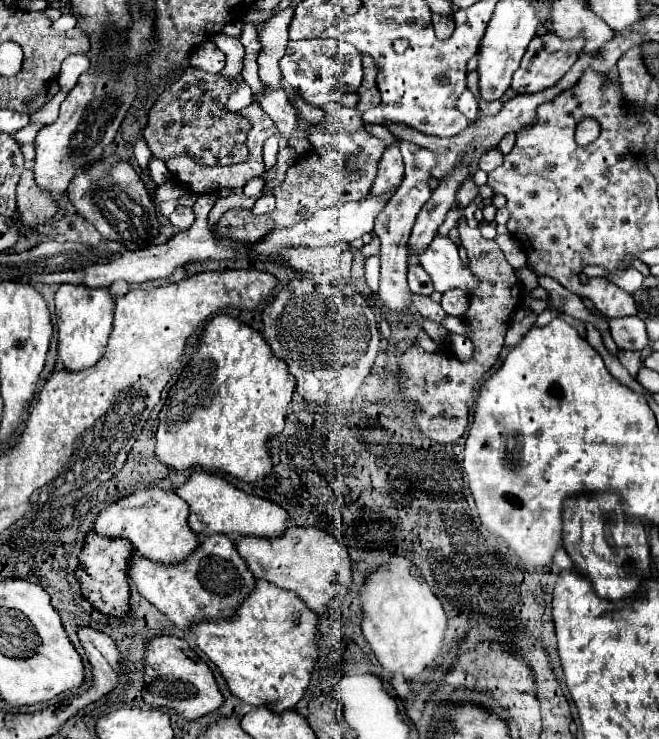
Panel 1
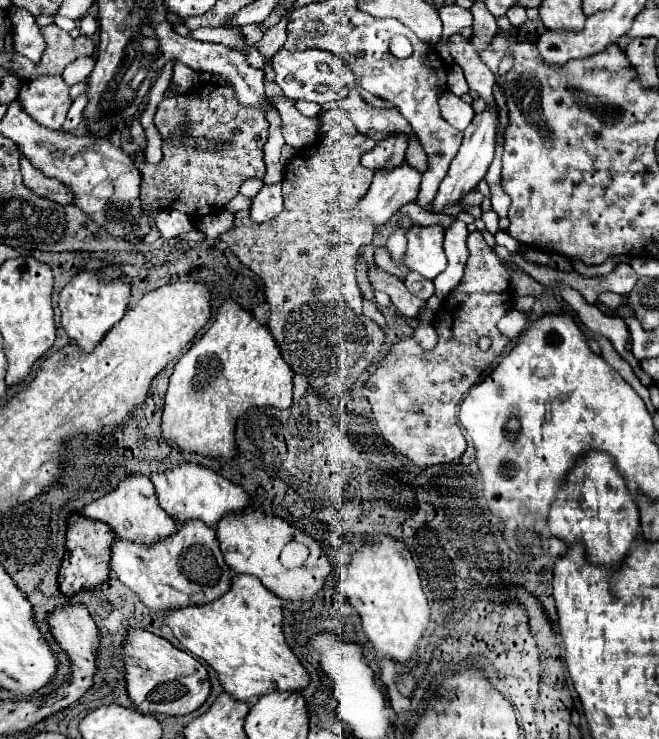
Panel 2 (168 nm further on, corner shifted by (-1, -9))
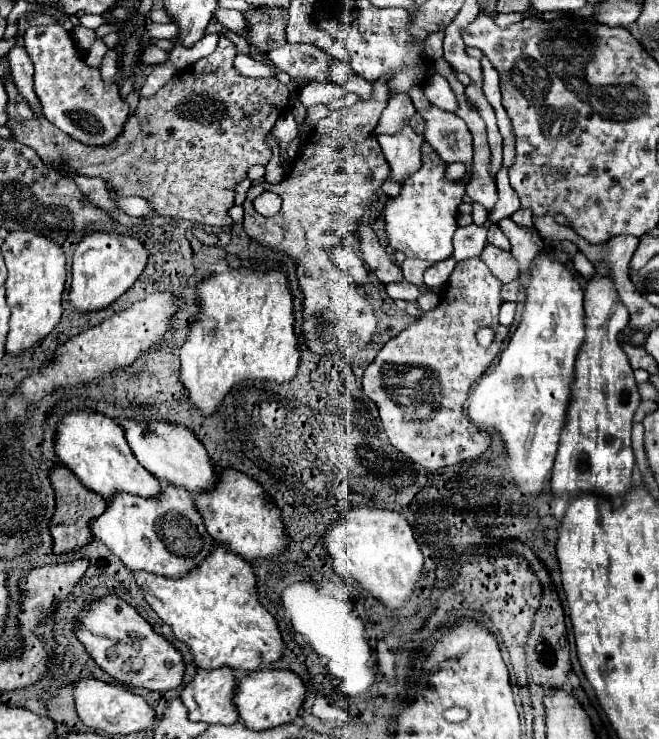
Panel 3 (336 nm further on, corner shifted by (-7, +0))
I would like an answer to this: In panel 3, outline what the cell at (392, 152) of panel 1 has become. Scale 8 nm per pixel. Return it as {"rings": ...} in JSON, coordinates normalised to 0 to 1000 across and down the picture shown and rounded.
{"rings":[[[593,124],[590,141],[578,154],[572,181],[599,181],[608,176],[608,171],[618,168],[618,162],[630,154],[630,143],[621,133],[621,127],[612,124]]]}

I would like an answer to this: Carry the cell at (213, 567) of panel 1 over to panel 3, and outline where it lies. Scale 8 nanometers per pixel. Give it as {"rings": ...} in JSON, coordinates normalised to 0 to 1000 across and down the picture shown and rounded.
{"rings":[[[244,652],[244,666],[232,674],[214,674],[193,666],[178,666],[162,677],[162,687],[153,698],[135,706],[138,723],[159,733],[162,742],[187,758],[196,771],[223,771],[244,779],[275,782],[290,766],[299,766],[317,744],[323,744],[323,728],[311,723],[305,698],[293,685],[293,671],[266,655]]]}

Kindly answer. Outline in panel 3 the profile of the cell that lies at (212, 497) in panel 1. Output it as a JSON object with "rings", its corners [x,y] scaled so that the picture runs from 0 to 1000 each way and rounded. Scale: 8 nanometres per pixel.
{"rings":[[[196,566],[196,568],[184,568],[184,576],[190,582],[190,593],[202,614],[232,644],[263,652],[290,668],[314,663],[320,658],[326,647],[326,631],[314,617],[311,604],[305,604],[305,598],[284,576],[250,571],[250,568],[232,568],[232,566],[226,568]]]}

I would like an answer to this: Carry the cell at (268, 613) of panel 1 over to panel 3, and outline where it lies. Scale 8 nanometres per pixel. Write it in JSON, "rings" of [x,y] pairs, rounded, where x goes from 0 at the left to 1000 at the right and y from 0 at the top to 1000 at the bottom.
{"rings":[[[326,733],[317,752],[278,782],[250,782],[220,771],[205,771],[202,782],[241,839],[259,847],[263,861],[287,874],[299,901],[347,901],[366,909],[384,909],[399,901],[396,885],[408,885],[408,904],[411,896],[426,890],[429,866],[417,836],[405,831],[390,812],[387,777],[381,766],[366,752],[347,747],[341,736]]]}

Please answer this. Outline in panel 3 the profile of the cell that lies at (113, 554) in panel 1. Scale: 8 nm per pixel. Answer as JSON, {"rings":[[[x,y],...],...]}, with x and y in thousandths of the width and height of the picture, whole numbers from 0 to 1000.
{"rings":[[[86,628],[74,639],[74,650],[77,650],[80,663],[83,663],[83,693],[80,693],[77,706],[74,706],[74,717],[77,717],[77,728],[80,728],[80,747],[96,750],[96,747],[126,742],[138,728],[135,701],[144,701],[147,696],[159,693],[159,677],[156,677],[156,671],[129,660],[117,650],[117,644],[96,628]]]}

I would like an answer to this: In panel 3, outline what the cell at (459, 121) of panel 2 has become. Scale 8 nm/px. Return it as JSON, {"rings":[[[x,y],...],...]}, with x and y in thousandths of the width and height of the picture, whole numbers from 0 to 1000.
{"rings":[[[657,100],[645,114],[642,114],[642,127],[645,133],[669,146],[669,149],[681,149],[681,152],[693,152],[693,135],[690,135],[690,127],[687,122],[681,119],[678,108],[666,100]]]}

